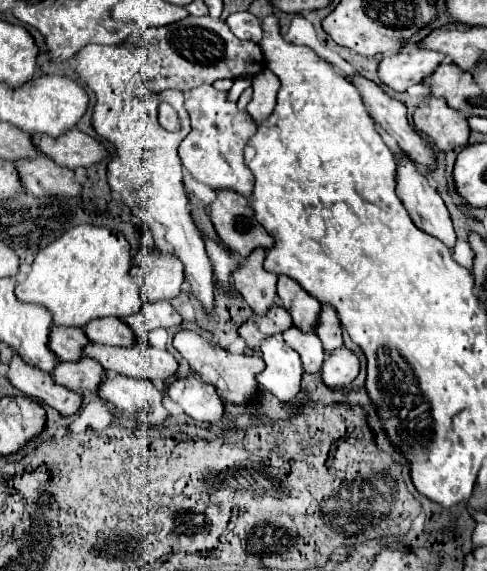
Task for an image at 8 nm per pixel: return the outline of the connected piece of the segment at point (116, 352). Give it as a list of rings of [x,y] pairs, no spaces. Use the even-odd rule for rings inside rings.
[[[140,341],[138,345],[126,349],[126,347],[106,347],[106,345],[88,345],[86,347],[86,357],[98,361],[108,373],[118,373],[124,377],[134,377],[134,379],[150,379],[150,381],[168,381],[170,377],[176,375],[178,371],[178,361],[168,353],[162,351],[148,341]]]

